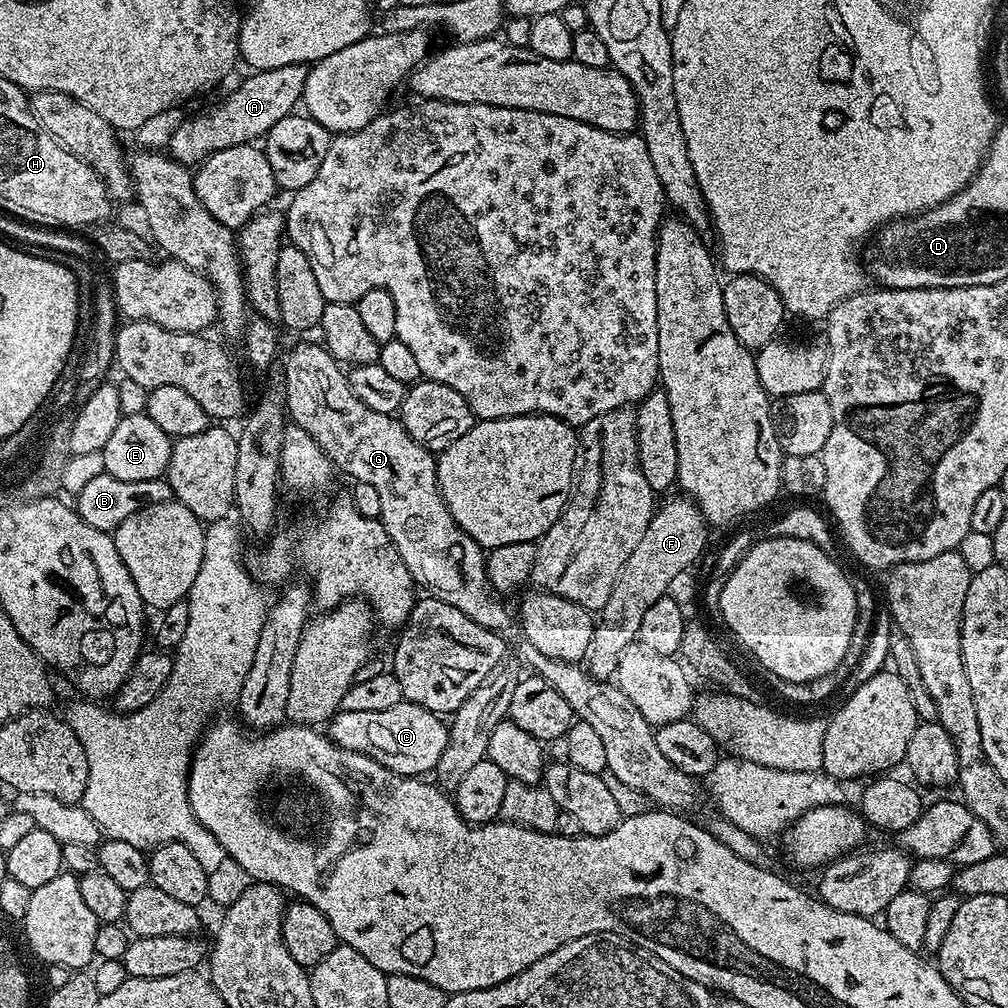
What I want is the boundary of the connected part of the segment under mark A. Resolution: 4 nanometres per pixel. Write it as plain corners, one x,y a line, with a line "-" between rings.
291,64
278,66
265,72
256,70
248,76
225,100
217,102
213,108
184,120
172,132
167,151
172,159
189,166
199,165
218,150
230,146
242,146
259,141
268,135
274,122
293,115
304,98
304,87
309,65

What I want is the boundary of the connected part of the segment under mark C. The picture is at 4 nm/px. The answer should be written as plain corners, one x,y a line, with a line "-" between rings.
403,699
398,706
390,706
390,710
339,711
328,721
326,735
338,746
353,748
358,754
366,754
370,758
374,758
374,762
386,766
386,770
390,770
394,774
420,778
436,769
438,758
442,758
442,752
448,745
448,724
440,720
443,719
437,713

